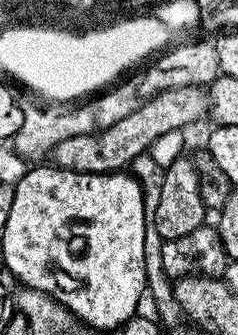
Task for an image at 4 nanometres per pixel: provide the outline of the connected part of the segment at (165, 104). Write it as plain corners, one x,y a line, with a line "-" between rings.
183,87
182,89
166,89
162,93
145,98
134,109
134,113
126,113
122,121
114,121
101,131
81,133
78,137
70,137
67,141
58,141
58,145
50,152
55,166
61,171
77,171
87,175
111,175
131,168
132,163
140,155
149,150
151,143
159,141
163,135
171,131
180,131
191,123
199,121
210,111
210,99
204,87

